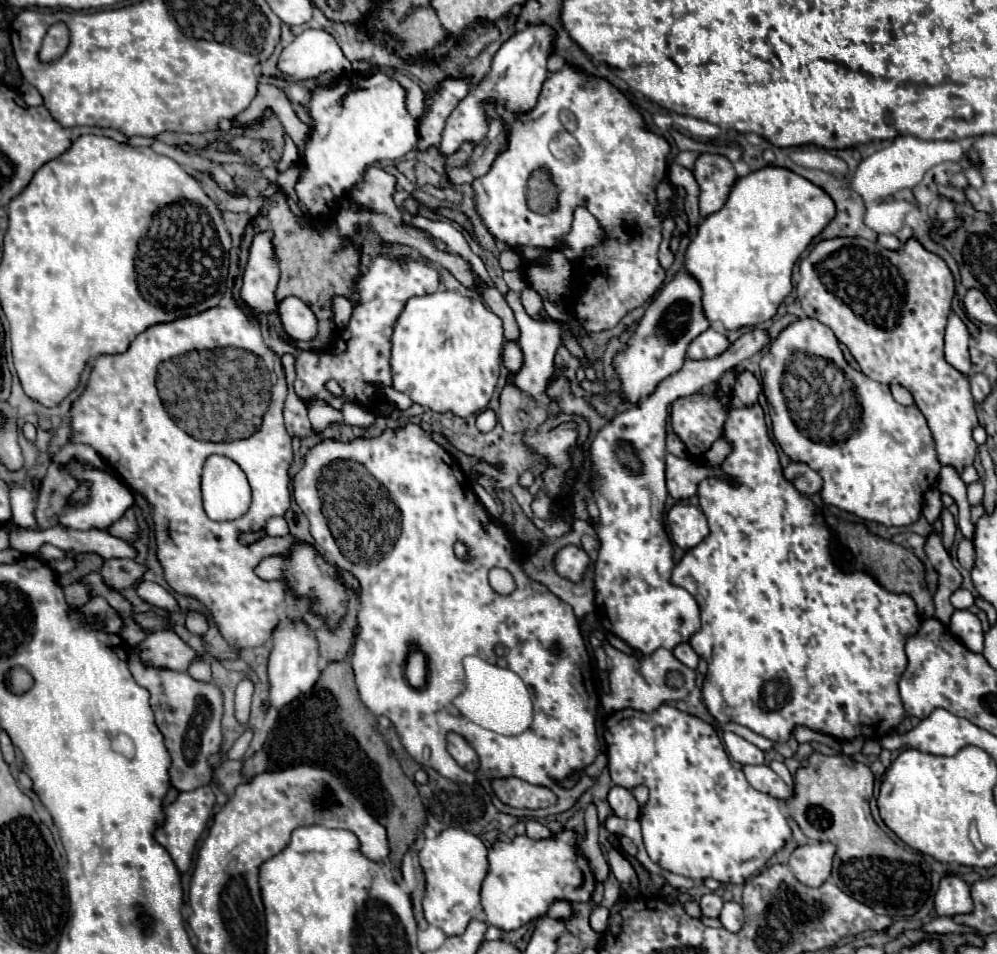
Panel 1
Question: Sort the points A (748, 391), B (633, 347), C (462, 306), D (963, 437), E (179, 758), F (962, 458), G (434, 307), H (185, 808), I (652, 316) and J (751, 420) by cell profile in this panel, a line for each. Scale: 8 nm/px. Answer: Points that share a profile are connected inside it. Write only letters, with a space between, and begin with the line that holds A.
A
B I
C G
D F
E
H
J

